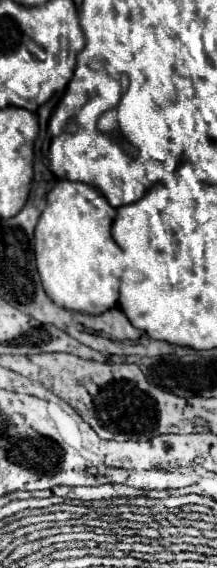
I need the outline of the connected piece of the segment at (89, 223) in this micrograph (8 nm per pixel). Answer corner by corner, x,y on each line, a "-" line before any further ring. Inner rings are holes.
63,179
51,189
35,229
35,259
43,289
55,305
85,315
101,315
117,305
123,251
111,237
113,219
115,209
91,185

